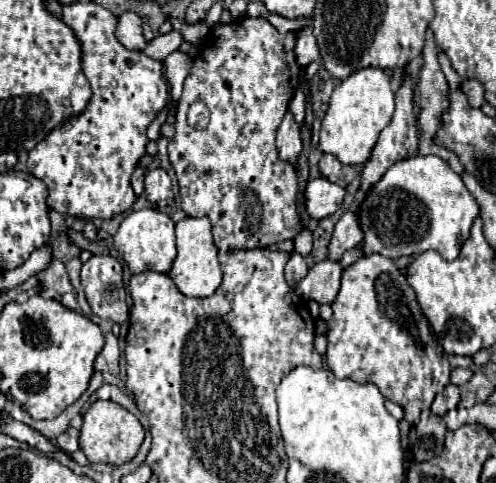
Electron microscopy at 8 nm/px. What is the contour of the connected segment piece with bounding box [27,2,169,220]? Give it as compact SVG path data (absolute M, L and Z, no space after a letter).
M95 2L65 4L61 20L77 36L83 74L93 88L93 96L77 118L49 132L29 152L27 168L47 184L47 206L51 210L75 218L109 220L129 210L135 202L131 174L145 154L145 144L149 142L147 126L169 98L163 62L119 44L115 38L117 16Z

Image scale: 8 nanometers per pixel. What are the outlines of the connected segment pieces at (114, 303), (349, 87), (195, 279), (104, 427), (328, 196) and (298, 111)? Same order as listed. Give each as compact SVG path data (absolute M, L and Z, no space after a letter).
M91 256L81 268L81 286L93 314L117 324L127 320L123 268L113 256Z
M363 68L345 78L331 94L329 108L321 120L319 150L333 154L341 164L363 166L377 144L381 130L389 124L395 110L391 78L381 68Z
M185 216L183 220L179 220L175 224L175 234L177 234L177 258L169 272L171 280L177 284L177 288L185 296L197 296L197 298L211 296L221 284L221 268L219 268L217 248L213 244L213 236L211 236L209 218Z
M97 400L83 414L83 426L79 432L79 448L83 450L83 454L87 456L91 464L107 462L107 464L119 466L129 462L137 454L143 442L143 434L145 434L143 426L135 418L135 414L131 414L129 410L125 410L123 406L111 400Z
M315 178L305 188L305 208L311 218L321 220L331 216L343 202L345 190L339 184L333 184L325 178Z
M297 90L291 99L288 109L295 116L295 121L299 124L305 119L305 104L306 99L303 96L303 92Z

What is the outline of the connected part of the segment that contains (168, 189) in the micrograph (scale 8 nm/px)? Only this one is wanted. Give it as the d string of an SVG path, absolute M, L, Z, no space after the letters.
M153 168L145 176L145 194L151 204L159 207L167 206L173 202L174 192L172 180L163 168Z

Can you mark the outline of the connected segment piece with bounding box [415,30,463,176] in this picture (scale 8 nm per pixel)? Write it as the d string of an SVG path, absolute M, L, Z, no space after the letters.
M429 30L427 32L427 40L425 40L425 48L423 48L423 70L421 70L421 80L419 80L419 86L417 86L417 92L415 92L415 100L419 102L419 106L415 108L415 114L419 114L417 118L417 128L419 128L419 152L421 154L433 154L433 156L439 156L441 160L445 160L451 170L455 174L463 174L463 168L461 168L461 162L457 160L457 156L453 156L453 152L449 152L447 148L439 148L437 144L433 144L433 132L437 132L437 112L441 112L441 108L445 108L445 96L441 96L441 92L445 92L445 76L439 68L439 62L437 62L437 52L439 48L435 46L433 42L433 32Z

